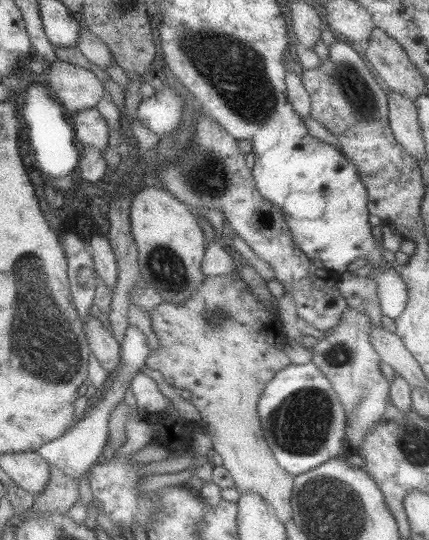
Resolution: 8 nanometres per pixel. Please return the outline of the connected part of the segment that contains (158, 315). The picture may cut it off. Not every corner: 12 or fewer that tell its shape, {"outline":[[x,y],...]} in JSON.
{"outline":[[208,276],[151,314],[162,373],[238,492],[285,524],[295,476],[258,416],[290,364],[276,309]]}

